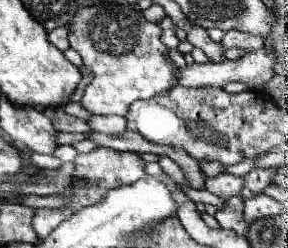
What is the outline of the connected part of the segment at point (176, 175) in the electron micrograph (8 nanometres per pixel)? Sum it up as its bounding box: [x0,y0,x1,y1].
[160,155,184,185]

